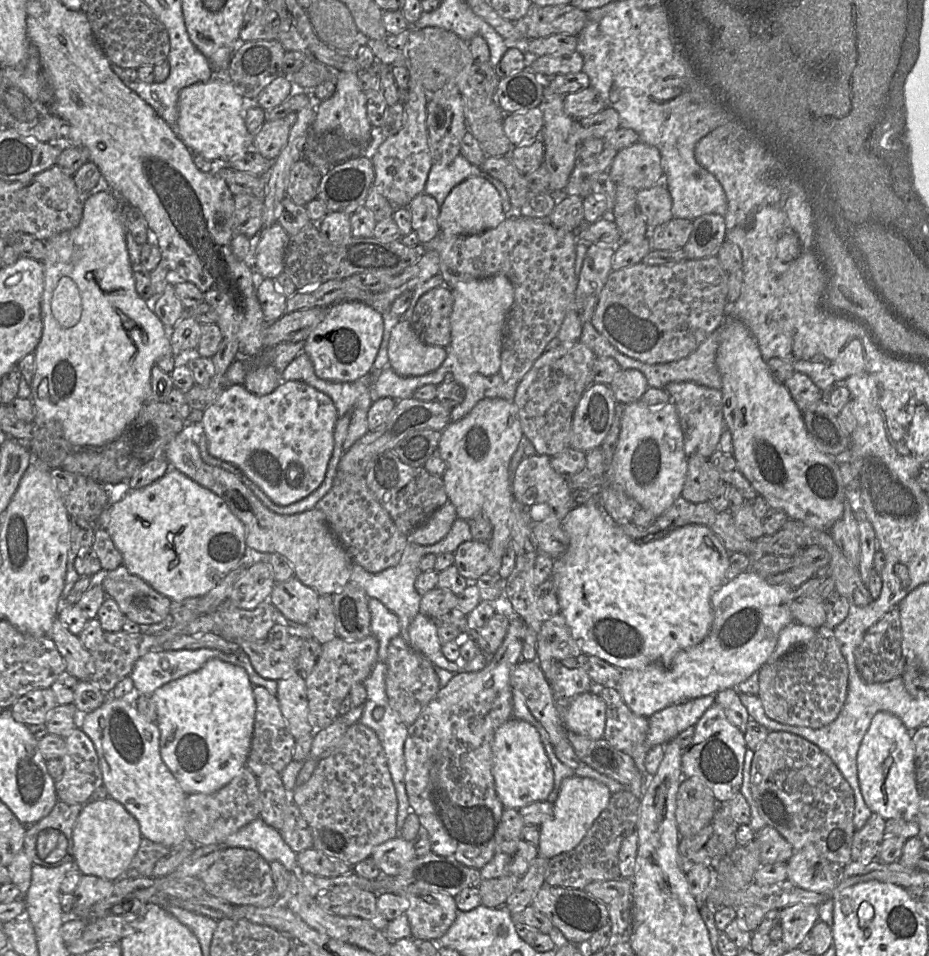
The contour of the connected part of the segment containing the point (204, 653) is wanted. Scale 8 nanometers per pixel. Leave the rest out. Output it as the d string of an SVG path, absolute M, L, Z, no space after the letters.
M200 648L196 650L151 651L142 656L134 665L130 674L137 694L152 695L159 687L199 670L208 660L220 659L245 669L253 686L262 686L272 695L277 694L278 681L262 678L253 668L249 657L241 650L225 653L216 649Z

